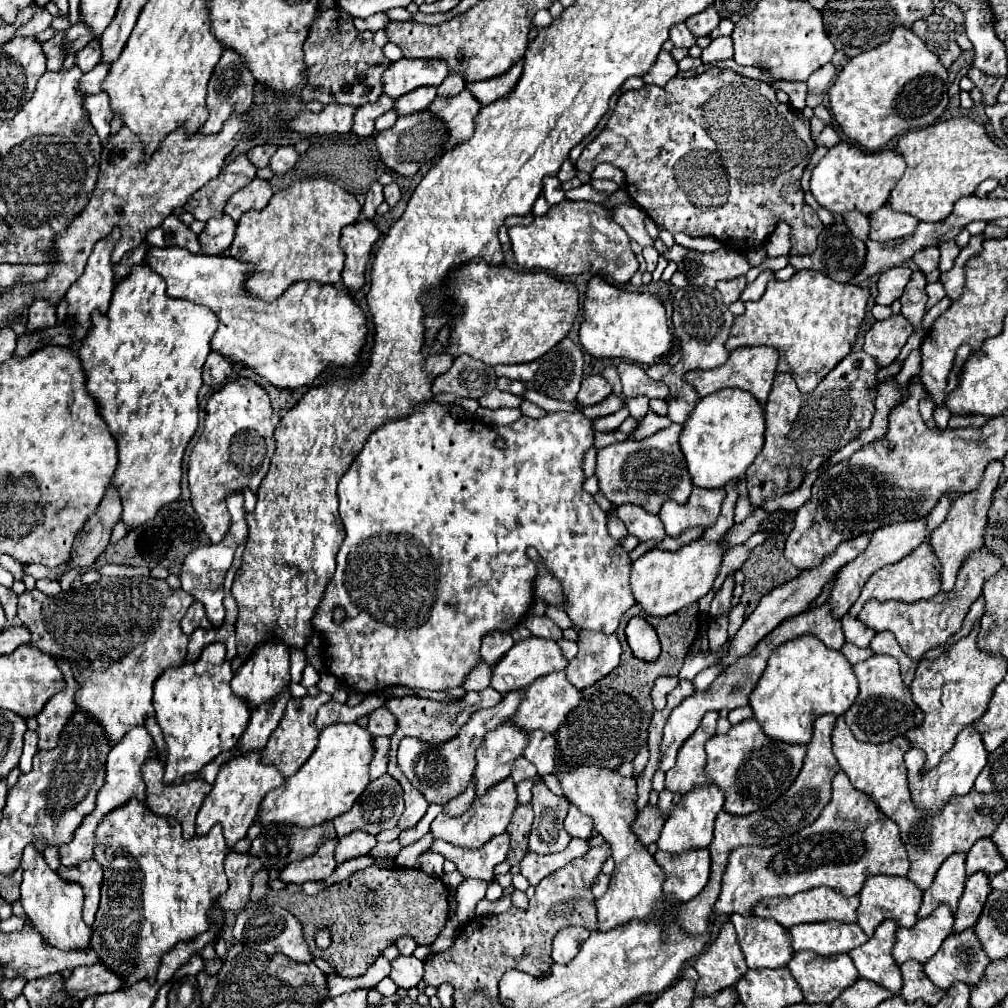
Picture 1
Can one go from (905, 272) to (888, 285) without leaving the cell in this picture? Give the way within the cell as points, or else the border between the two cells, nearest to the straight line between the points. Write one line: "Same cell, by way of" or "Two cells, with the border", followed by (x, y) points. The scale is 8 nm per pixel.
Same cell, by way of (894, 274)

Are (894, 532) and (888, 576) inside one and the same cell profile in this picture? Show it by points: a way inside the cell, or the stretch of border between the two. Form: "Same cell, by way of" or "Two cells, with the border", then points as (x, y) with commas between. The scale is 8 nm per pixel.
Two cells, with the border (848, 614), (853, 603), (859, 598), (867, 579), (875, 571), (901, 561), (903, 557), (912, 553), (919, 545), (927, 541)

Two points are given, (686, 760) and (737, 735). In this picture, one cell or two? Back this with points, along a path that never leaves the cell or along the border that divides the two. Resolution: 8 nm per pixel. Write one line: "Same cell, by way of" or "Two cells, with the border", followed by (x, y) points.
Two cells, with the border (712, 784), (712, 781), (709, 779), (709, 777), (707, 777), (707, 774), (704, 772), (704, 768), (706, 765), (705, 745), (706, 742), (716, 734)

